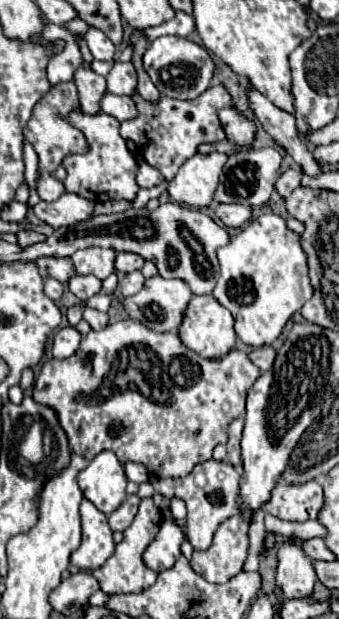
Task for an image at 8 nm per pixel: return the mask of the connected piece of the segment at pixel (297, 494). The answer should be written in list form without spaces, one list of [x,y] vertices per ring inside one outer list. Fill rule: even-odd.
[[[311,480],[305,486],[289,486],[277,482],[271,490],[271,500],[267,502],[267,512],[281,520],[299,520],[317,518],[317,512],[323,506],[323,488]]]

